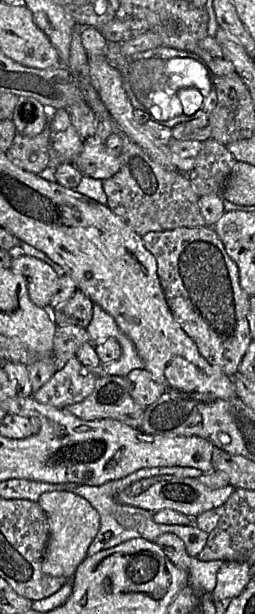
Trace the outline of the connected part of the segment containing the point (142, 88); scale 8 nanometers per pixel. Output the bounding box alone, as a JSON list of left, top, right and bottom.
[117,46,216,128]

